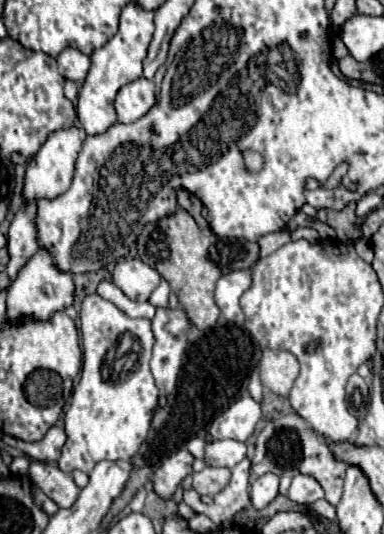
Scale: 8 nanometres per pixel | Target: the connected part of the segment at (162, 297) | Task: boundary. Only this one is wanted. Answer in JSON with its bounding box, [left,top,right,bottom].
[149,279,171,307]

